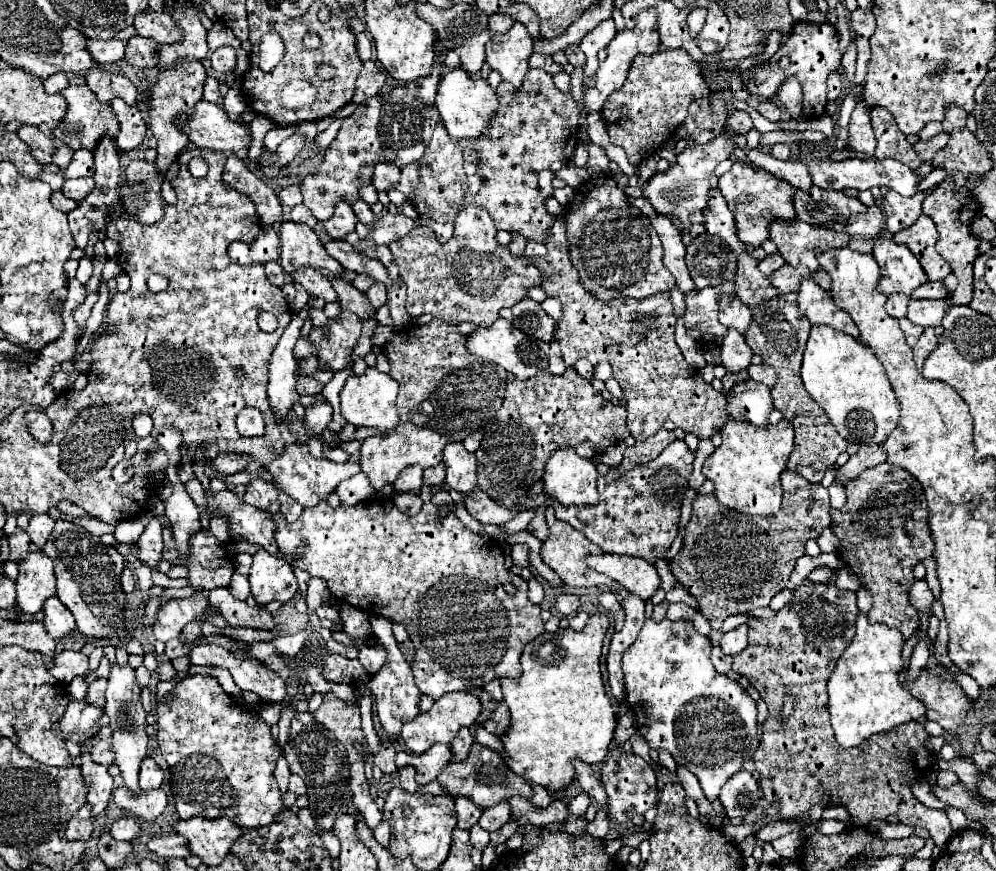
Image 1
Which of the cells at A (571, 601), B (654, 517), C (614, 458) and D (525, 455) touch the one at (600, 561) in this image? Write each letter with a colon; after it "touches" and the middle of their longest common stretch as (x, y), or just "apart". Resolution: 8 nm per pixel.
A: apart
B: touches (629, 554)
C: apart
D: apart

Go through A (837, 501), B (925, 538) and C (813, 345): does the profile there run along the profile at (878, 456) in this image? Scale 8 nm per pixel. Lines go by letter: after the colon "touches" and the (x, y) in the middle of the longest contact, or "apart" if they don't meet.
A: touches (839, 485)
B: touches (864, 470)
C: touches (870, 444)

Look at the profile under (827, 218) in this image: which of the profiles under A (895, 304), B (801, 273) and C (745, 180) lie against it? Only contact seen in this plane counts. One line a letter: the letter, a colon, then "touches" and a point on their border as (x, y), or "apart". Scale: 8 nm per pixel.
A: apart
B: apart
C: touches (792, 204)

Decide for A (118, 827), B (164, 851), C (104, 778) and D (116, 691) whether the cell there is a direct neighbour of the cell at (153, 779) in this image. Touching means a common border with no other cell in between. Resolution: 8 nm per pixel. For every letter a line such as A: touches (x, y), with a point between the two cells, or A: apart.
A: apart
B: apart
C: apart
D: touches (139, 770)

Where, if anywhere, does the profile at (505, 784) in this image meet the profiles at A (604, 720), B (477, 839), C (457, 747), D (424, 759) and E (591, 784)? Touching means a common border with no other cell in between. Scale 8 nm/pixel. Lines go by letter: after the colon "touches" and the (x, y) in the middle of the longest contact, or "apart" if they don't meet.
A: touches (511, 769)
B: apart
C: touches (467, 754)
D: touches (442, 769)
E: apart

